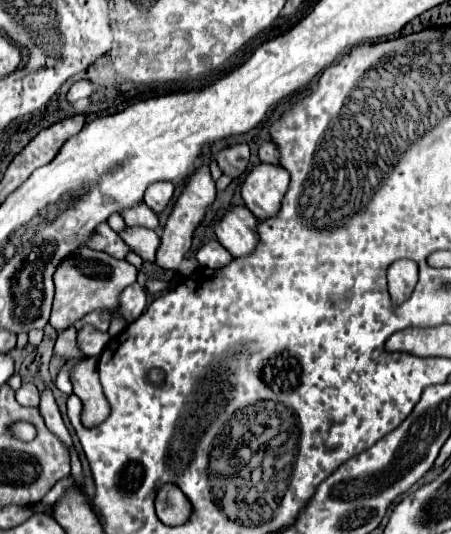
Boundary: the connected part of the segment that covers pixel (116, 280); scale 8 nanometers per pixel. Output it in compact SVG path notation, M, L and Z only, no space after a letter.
M90 247L78 249L74 255L64 259L54 273L56 297L54 297L54 307L52 307L52 315L50 315L50 325L56 331L66 331L78 319L88 315L90 311L108 309L112 315L110 335L118 335L128 325L128 321L118 315L120 293L136 281L136 275L138 275L138 269L134 265L130 265L128 261L112 259L110 255L100 253L100 251L92 251Z

